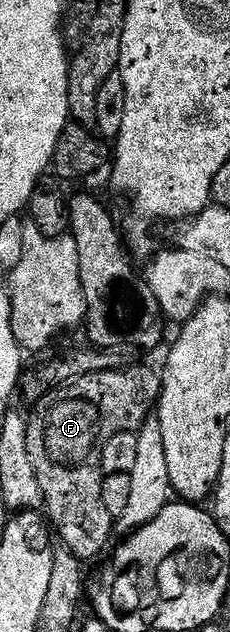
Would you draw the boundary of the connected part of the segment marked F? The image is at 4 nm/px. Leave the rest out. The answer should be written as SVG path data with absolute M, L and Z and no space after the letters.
M139 365L129 370L106 371L100 372L97 375L90 375L84 379L84 385L86 385L86 399L58 399L55 403L50 403L47 407L40 408L34 416L32 414L29 416L28 453L32 456L32 465L36 465L36 477L40 477L40 489L42 490L45 514L48 516L49 522L52 524L53 530L56 532L61 546L67 547L77 559L89 561L89 559L96 558L97 555L109 545L110 530L113 532L116 527L116 520L108 513L108 509L104 509L104 497L100 497L103 476L102 454L104 453L104 445L108 445L108 441L112 437L116 437L116 433L120 433L121 431L132 431L136 433L146 424L146 420L151 418L152 412L155 410L158 396L162 393L162 377L157 370L154 372L150 367Z

